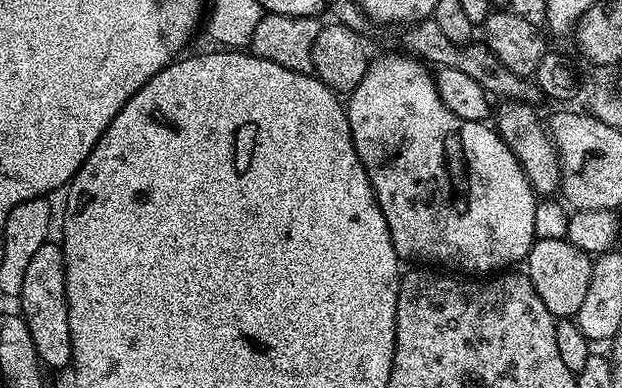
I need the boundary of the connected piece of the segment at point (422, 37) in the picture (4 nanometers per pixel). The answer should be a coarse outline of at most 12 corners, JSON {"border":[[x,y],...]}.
{"border":[[432,19],[403,28],[401,48],[464,71],[498,99],[539,100],[485,43],[454,45]]}

